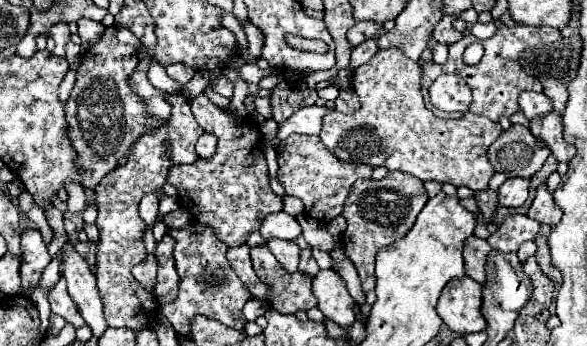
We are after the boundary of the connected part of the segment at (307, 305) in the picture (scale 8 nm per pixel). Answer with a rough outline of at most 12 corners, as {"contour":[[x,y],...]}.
{"contour":[[267,243],[251,247],[257,277],[281,313],[317,307],[313,277],[287,273]]}

